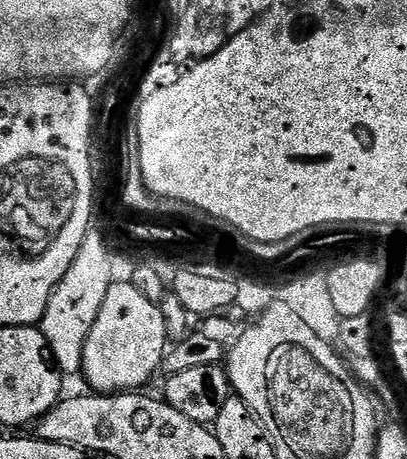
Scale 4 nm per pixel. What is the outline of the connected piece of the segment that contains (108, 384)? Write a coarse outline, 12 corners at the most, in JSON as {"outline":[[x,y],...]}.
{"outline":[[114,281],[80,374],[133,393],[167,354],[160,306]]}

